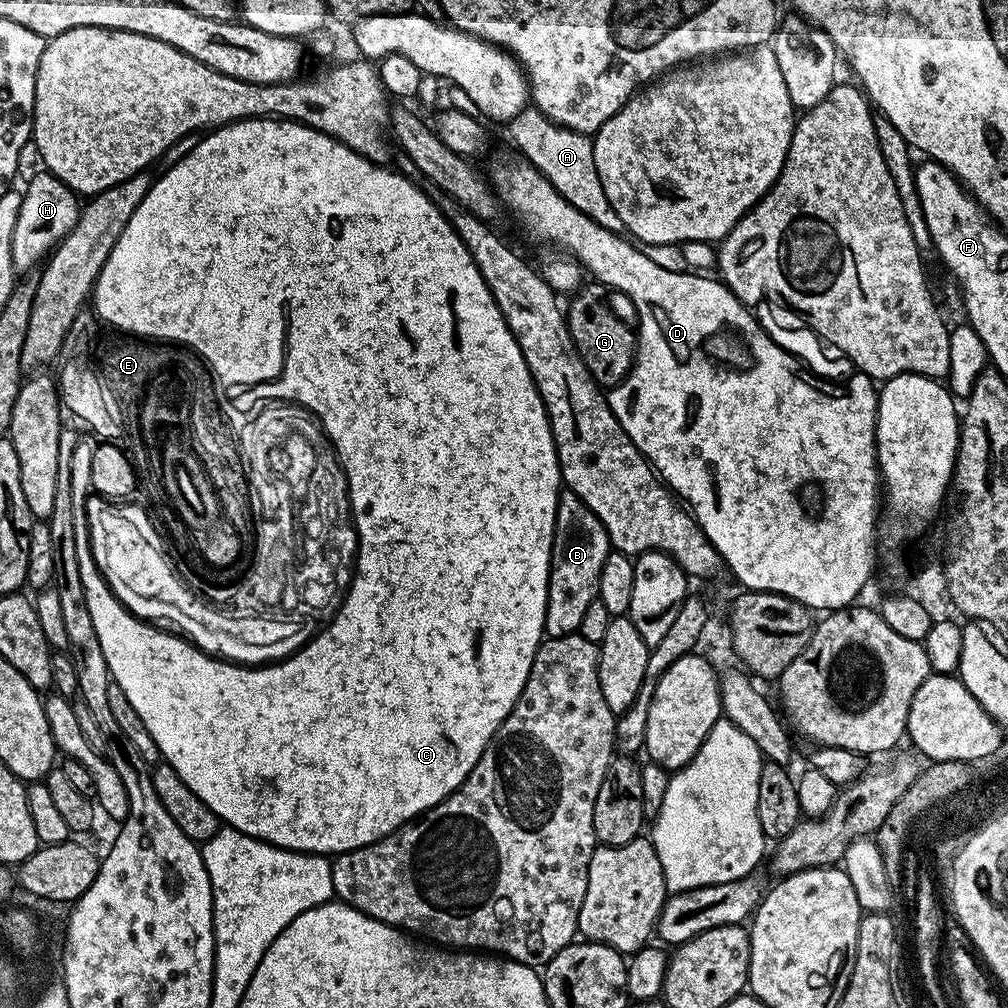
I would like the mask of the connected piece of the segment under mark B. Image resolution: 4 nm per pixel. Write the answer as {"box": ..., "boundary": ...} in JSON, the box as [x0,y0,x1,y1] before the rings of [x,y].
{"box":[544,491,609,637],"boundary":[[[561,491],[554,522],[552,565],[548,571],[544,619],[544,631],[549,637],[579,633],[580,623],[590,602],[598,598],[598,574],[602,574],[602,562],[606,562],[609,551],[608,535],[602,522],[598,522],[596,515],[573,492]]]}

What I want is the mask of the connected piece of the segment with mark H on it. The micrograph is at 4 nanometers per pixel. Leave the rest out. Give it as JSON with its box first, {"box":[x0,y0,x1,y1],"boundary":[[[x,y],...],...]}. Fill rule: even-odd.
{"box":[12,174,82,274],"boundary":[[[51,174],[43,175],[34,177],[29,182],[28,189],[23,189],[21,209],[18,210],[17,221],[14,223],[12,262],[15,271],[20,274],[31,273],[59,244],[80,216],[82,204],[77,193],[67,188],[58,177]]]}

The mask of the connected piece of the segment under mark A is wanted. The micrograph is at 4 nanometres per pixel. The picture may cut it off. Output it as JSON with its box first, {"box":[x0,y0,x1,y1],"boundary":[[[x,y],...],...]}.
{"box":[508,106,629,237],"boundary":[[[534,106],[520,111],[508,122],[508,128],[515,146],[523,155],[521,157],[543,173],[560,196],[564,196],[580,213],[586,214],[594,223],[616,236],[625,237],[629,233],[625,222],[618,217],[617,211],[606,198],[601,179],[598,178],[597,166],[594,164],[593,144],[589,135],[558,126],[552,120],[546,119]]]}

